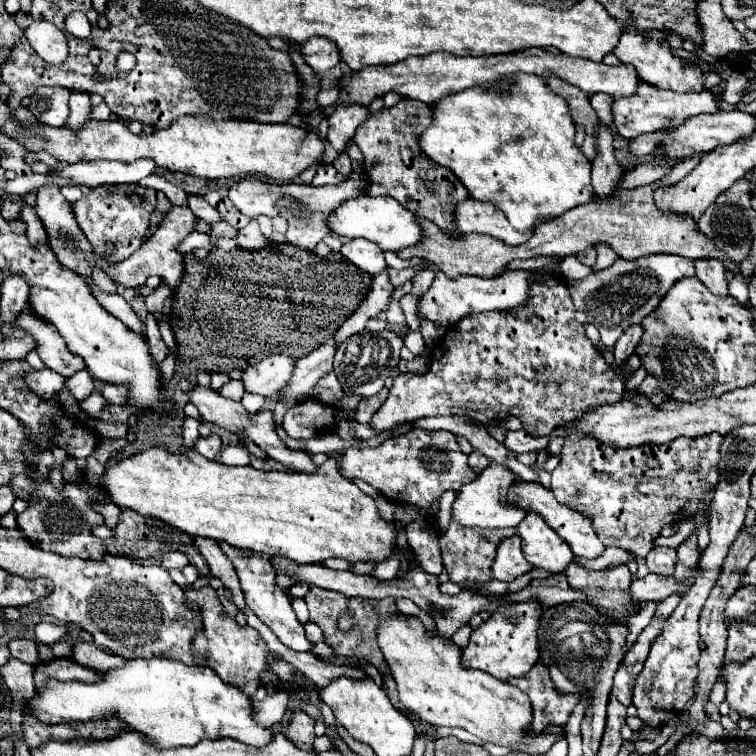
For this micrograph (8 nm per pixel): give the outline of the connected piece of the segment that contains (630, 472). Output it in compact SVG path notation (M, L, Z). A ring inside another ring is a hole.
M569 434L561 448L561 462L551 472L551 492L557 502L587 514L593 520L595 532L605 546L619 546L639 556L647 556L653 550L653 540L659 536L663 524L675 524L693 518L703 510L703 500L717 484L719 472L719 446L723 436L711 434L701 438L677 438L659 446L637 446L637 448L613 448L587 434Z

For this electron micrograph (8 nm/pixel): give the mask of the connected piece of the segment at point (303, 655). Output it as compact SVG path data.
M231 590L231 596L233 596L233 604L245 614L247 618L247 624L251 628L255 628L259 632L259 636L265 640L265 644L269 646L271 654L275 658L281 658L285 662L289 662L291 666L295 666L303 676L307 676L313 684L317 684L319 688L327 686L331 680L339 678L339 676L349 676L349 678L363 678L365 672L359 670L359 668L351 668L351 666L335 666L335 664L329 664L329 662L323 662L319 658L315 658L313 654L309 652L295 652L295 650L289 650L287 646L283 646L283 642L279 642L279 638L275 634L271 634L271 630L247 608L245 604L245 598L243 598L243 592L241 590Z

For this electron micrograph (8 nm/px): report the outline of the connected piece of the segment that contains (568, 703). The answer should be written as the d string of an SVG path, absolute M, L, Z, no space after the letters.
M541 660L525 676L511 678L507 682L517 686L531 700L533 722L529 732L533 736L541 734L547 726L565 726L569 714L581 700L579 694L559 694L547 672L547 666Z

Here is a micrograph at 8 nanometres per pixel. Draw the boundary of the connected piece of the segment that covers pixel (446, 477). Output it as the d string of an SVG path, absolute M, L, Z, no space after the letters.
M419 428L397 438L389 438L377 448L349 448L341 456L341 474L349 480L359 478L371 484L395 504L411 504L427 510L445 490L459 492L463 484L479 476L479 472L469 468L467 454L459 450L459 444L451 432L429 432Z

